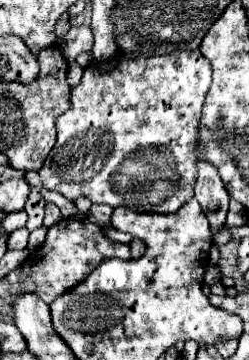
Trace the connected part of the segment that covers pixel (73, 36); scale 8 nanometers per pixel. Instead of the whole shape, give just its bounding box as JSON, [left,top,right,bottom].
[62,25,94,63]

